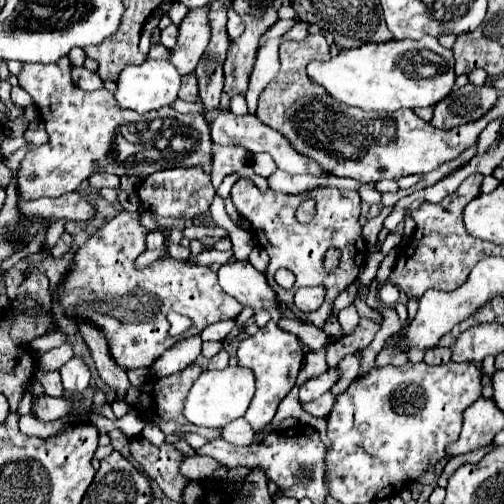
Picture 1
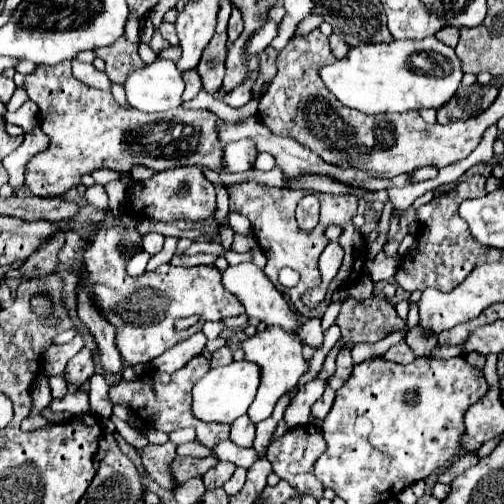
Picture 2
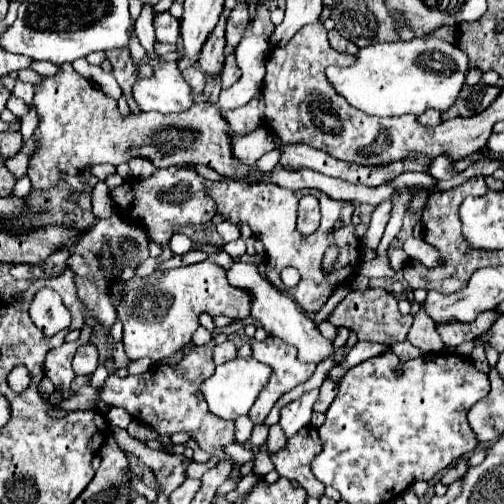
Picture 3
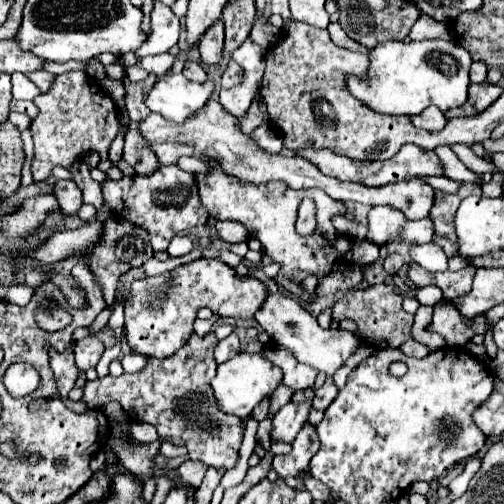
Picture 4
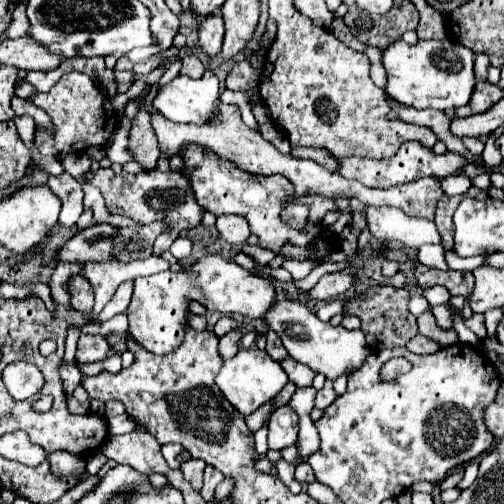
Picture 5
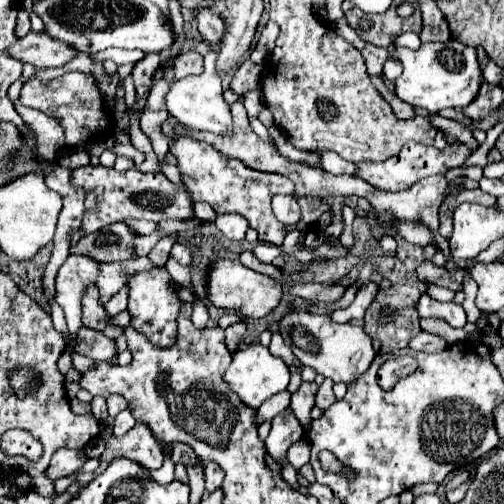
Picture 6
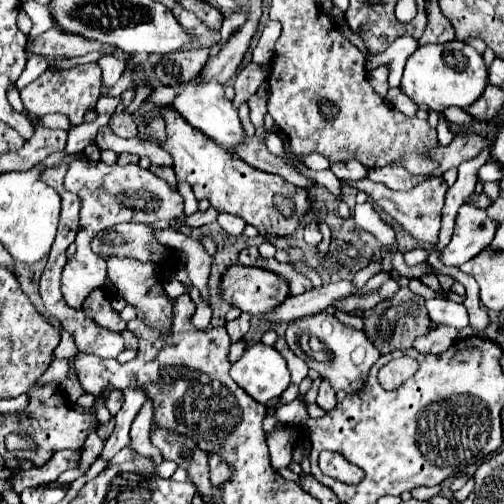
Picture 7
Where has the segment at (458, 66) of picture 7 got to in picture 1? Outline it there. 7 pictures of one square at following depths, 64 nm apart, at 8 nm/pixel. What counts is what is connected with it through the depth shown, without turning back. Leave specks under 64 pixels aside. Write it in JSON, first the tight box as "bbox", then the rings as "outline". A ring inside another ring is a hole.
{"bbox":[308,36,456,112],"outline":[[[424,36],[422,40],[390,40],[382,44],[368,42],[352,50],[340,50],[340,54],[328,62],[310,62],[308,76],[346,106],[384,112],[434,106],[448,96],[456,78],[452,50],[444,48],[432,36]]]}

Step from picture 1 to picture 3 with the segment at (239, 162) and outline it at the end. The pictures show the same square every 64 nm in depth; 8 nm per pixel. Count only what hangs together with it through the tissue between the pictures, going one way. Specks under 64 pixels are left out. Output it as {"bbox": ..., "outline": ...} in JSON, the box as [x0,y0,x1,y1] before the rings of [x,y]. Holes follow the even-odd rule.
{"bbox":[232,126,272,166],"outline":[[[260,126],[256,132],[240,136],[232,142],[232,154],[244,166],[252,166],[264,152],[272,150],[272,132],[266,126]]]}

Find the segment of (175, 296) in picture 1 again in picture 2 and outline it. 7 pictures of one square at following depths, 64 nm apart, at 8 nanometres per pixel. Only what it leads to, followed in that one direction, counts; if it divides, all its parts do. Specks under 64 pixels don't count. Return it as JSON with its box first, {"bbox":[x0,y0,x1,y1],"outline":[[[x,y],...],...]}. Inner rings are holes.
{"bbox":[84,214,244,366],"outline":[[[122,214],[118,224],[96,232],[90,246],[84,250],[84,266],[94,306],[116,328],[116,348],[128,366],[152,362],[168,348],[200,332],[202,324],[208,320],[224,320],[244,312],[244,306],[222,286],[222,274],[214,266],[182,268],[162,264],[154,272],[128,276],[126,266],[132,254],[124,254],[122,242],[132,244],[136,248],[134,254],[142,250],[142,236],[136,230],[136,216],[132,214]],[[182,316],[198,316],[198,322],[184,332],[174,332],[174,320]]]}

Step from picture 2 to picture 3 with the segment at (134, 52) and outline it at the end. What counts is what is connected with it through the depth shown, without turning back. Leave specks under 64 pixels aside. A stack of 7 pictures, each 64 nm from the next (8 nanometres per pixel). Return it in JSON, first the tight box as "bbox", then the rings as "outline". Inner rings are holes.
{"bbox":[106,48,152,112],"outline":[[[116,48],[116,52],[106,52],[106,58],[110,60],[112,64],[112,76],[116,78],[118,86],[122,88],[128,104],[130,104],[130,110],[132,112],[140,112],[136,102],[132,100],[132,84],[138,80],[138,74],[140,77],[148,78],[152,76],[152,68],[145,63],[136,62],[132,56],[130,56],[130,50],[128,48]]]}

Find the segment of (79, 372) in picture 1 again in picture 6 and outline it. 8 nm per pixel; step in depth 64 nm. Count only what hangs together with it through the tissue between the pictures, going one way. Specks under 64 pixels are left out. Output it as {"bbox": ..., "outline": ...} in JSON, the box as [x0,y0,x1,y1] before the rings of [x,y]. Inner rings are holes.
{"bbox":[76,326,116,362],"outline":[[[82,326],[82,330],[78,332],[78,344],[76,344],[76,352],[82,356],[88,356],[96,362],[102,360],[110,360],[116,354],[114,342],[110,338],[106,338],[102,332],[98,330],[90,330],[86,326]]]}

